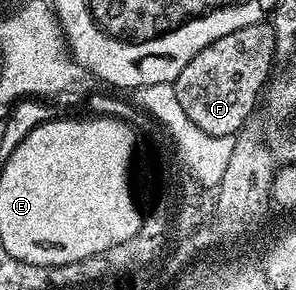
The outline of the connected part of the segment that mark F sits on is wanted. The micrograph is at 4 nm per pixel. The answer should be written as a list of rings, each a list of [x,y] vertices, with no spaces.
[[[264,21],[245,25],[245,29],[237,29],[233,33],[225,33],[225,37],[217,37],[175,79],[177,101],[181,101],[181,109],[198,125],[213,137],[238,135],[248,126],[251,114],[256,114],[261,92],[272,78],[271,62],[276,62],[275,31],[270,22]]]

